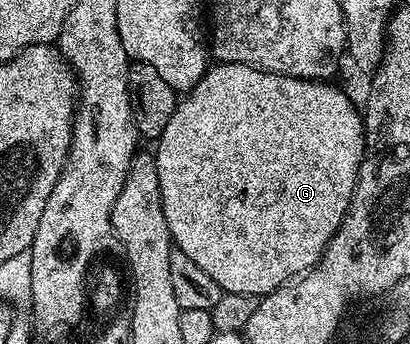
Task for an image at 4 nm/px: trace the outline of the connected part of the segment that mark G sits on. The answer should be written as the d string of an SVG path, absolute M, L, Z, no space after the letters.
M215 63L207 69L206 73L190 92L186 94L176 104L173 115L169 119L169 123L165 126L165 131L158 137L157 147L154 146L155 162L157 163L157 179L161 183L161 203L165 211L165 223L169 223L169 231L174 248L179 249L185 255L189 255L189 259L193 259L193 263L197 263L197 267L201 267L201 271L205 271L205 275L209 275L209 279L213 279L213 283L217 283L217 287L221 287L224 293L236 293L237 295L249 295L250 297L258 297L260 299L267 296L277 287L281 287L286 281L290 281L304 273L309 269L315 268L319 264L319 258L323 252L327 250L339 227L343 223L343 218L347 216L347 208L351 206L351 196L355 190L355 183L359 179L359 165L365 156L365 130L363 128L363 113L358 109L356 102L353 102L346 96L344 90L338 84L328 83L323 79L308 79L305 77L287 77L284 73L269 73L262 69L255 68L254 65L229 65L226 63Z

